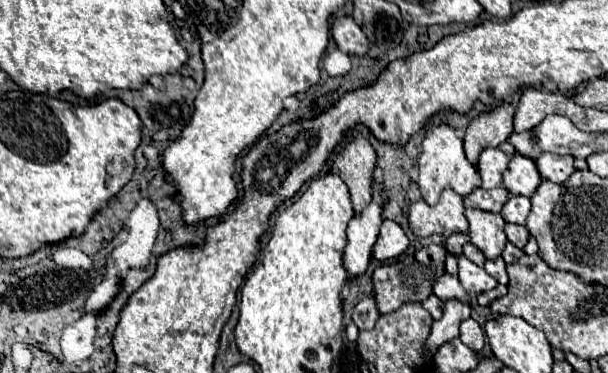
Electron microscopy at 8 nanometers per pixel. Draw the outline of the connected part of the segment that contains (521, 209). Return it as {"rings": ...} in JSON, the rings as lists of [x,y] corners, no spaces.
{"rings":[[[509,197],[505,207],[501,209],[501,217],[507,221],[507,223],[517,223],[517,225],[523,225],[527,215],[531,211],[531,201],[529,197]]]}

